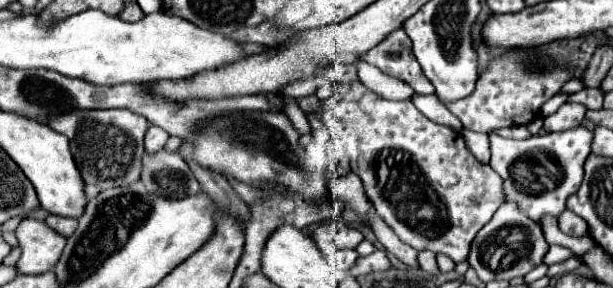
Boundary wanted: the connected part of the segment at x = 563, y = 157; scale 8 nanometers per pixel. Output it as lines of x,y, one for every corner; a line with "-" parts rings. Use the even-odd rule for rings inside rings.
583,126
525,140
507,140
491,134
493,154
489,164
503,180
505,202
517,204
525,216
531,216
531,220
537,220
539,224
543,216
559,218
565,210
567,196
577,192
583,180
583,162
591,152
591,138
593,134

